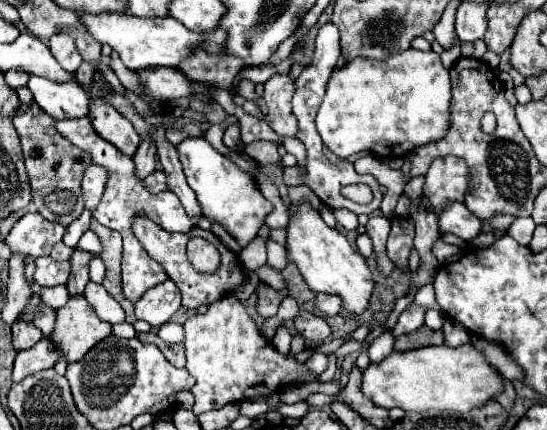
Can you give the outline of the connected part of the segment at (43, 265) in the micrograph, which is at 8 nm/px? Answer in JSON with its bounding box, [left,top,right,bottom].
[34,257,70,287]

